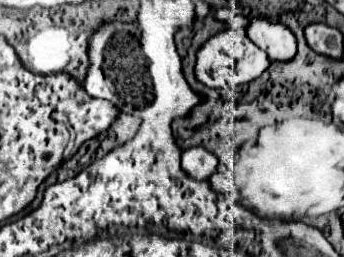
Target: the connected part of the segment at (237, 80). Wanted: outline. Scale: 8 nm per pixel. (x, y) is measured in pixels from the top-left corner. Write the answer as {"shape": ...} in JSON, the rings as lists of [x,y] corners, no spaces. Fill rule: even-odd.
{"shape":[[[222,30],[204,42],[196,54],[196,80],[208,88],[236,88],[258,78],[270,66],[268,54],[260,50],[242,30]]]}

